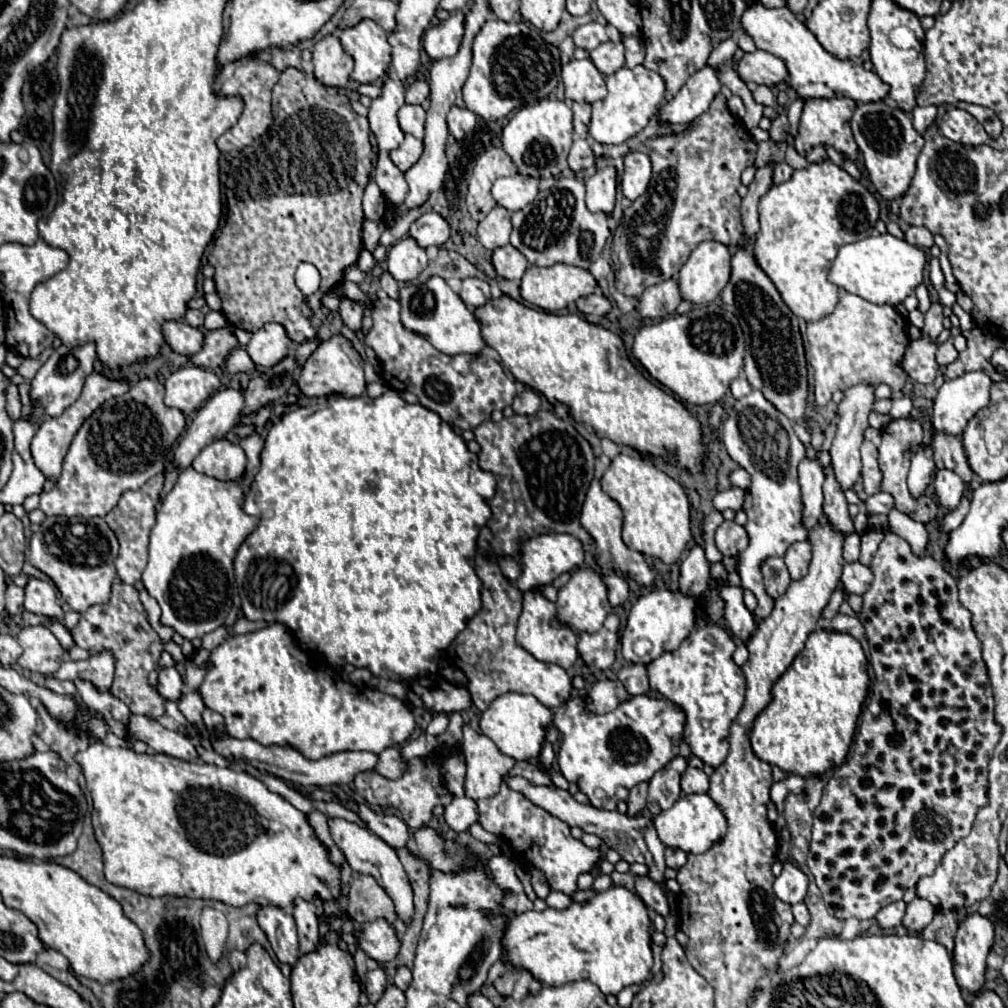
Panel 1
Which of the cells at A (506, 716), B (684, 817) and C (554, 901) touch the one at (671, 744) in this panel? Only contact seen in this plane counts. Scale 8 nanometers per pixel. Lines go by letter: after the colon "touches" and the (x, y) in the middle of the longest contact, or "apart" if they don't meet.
A: touches (553, 717)
B: apart
C: apart

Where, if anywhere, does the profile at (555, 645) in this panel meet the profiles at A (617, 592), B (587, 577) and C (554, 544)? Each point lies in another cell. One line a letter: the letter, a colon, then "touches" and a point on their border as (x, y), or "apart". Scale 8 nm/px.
A: apart
B: touches (562, 621)
C: touches (531, 589)

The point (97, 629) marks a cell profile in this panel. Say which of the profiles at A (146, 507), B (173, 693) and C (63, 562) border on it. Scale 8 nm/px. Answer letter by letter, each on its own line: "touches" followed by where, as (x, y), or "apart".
A: touches (124, 582)
B: touches (158, 692)
C: touches (102, 603)

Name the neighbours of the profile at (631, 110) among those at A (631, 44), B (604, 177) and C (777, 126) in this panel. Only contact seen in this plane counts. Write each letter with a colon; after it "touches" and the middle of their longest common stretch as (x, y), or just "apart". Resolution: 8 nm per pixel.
A: touches (633, 67)
B: apart
C: apart

